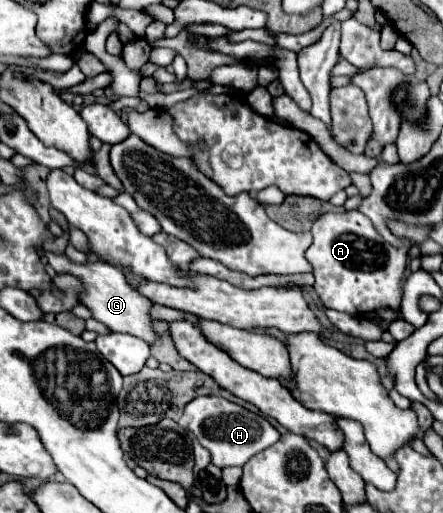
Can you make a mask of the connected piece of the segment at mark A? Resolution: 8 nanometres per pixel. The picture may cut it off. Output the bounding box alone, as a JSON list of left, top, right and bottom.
[306,211,408,317]

